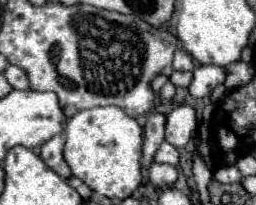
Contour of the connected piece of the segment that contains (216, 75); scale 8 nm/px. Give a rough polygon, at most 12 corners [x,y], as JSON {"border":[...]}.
{"border":[[199,66],[193,70],[189,92],[205,98],[225,82],[223,66]]}

